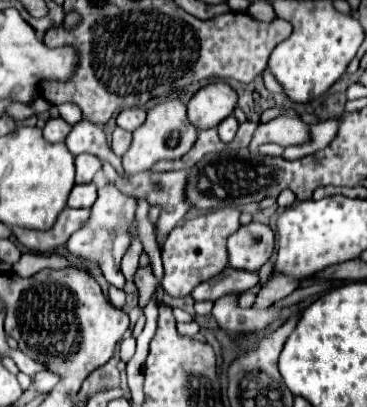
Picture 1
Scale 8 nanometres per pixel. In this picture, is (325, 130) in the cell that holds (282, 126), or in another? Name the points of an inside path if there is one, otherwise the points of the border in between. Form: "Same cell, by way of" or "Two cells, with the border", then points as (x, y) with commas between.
Two cells, with the border (258, 152), (259, 145), (265, 143), (274, 143), (280, 146), (297, 146), (305, 143), (305, 141), (308, 141), (308, 125)

